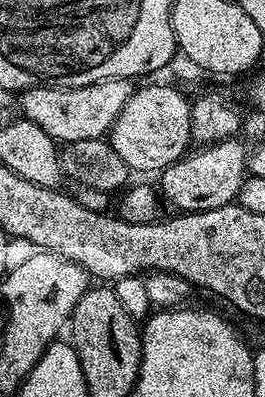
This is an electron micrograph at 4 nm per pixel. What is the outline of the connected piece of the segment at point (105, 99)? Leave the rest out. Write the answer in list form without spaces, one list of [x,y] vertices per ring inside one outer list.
[[[102,79],[80,87],[31,87],[18,96],[17,107],[19,103],[22,118],[33,121],[33,125],[41,125],[51,139],[70,145],[77,141],[103,139],[132,94],[130,79]]]

